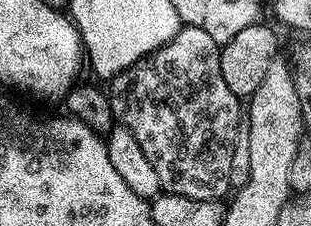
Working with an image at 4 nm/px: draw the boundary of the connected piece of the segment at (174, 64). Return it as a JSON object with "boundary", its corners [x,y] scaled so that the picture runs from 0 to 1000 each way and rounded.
{"boundary":[[[605,111],[585,115],[556,168],[543,173],[521,208],[505,208],[479,243],[457,248],[418,288],[395,301],[344,367],[344,425],[350,438],[354,482],[363,487],[363,522],[379,549],[402,558],[434,606],[434,624],[447,633],[447,659],[460,668],[473,695],[473,712],[486,721],[486,748],[498,748],[502,779],[518,805],[521,850],[550,863],[585,863],[605,881],[669,881],[688,876],[685,858],[698,845],[698,823],[720,801],[736,774],[736,558],[762,527],[762,456],[765,425],[743,412],[743,394],[730,394],[730,376],[707,358],[682,367],[672,354],[672,314],[678,332],[678,279],[659,265],[659,221],[688,204],[678,164],[666,164],[666,146],[653,146],[653,128],[614,119]]]}

